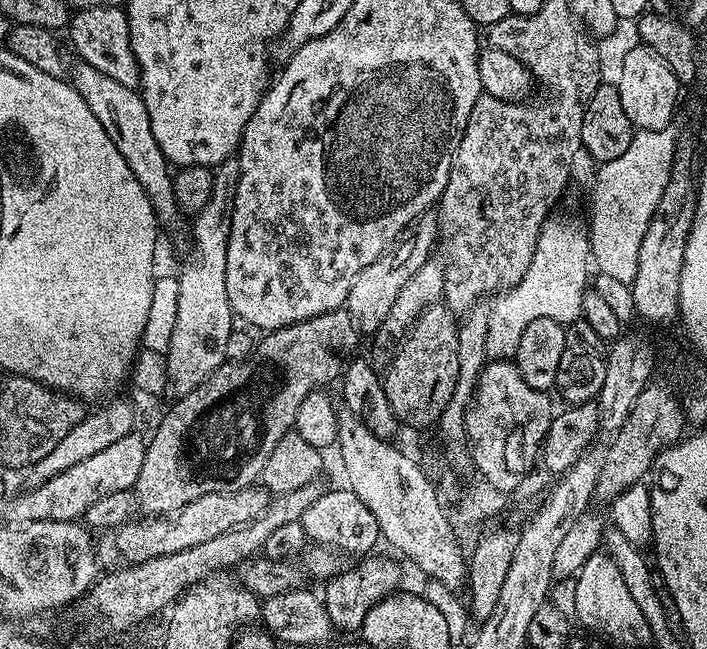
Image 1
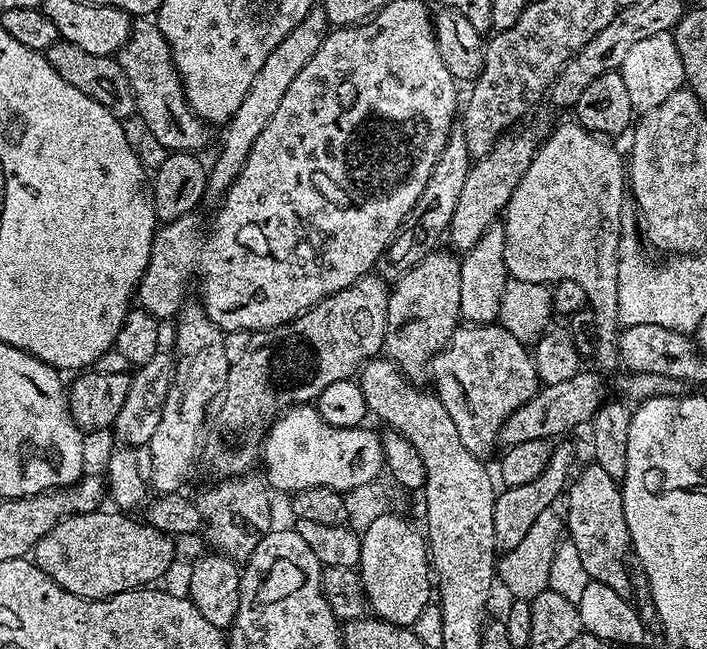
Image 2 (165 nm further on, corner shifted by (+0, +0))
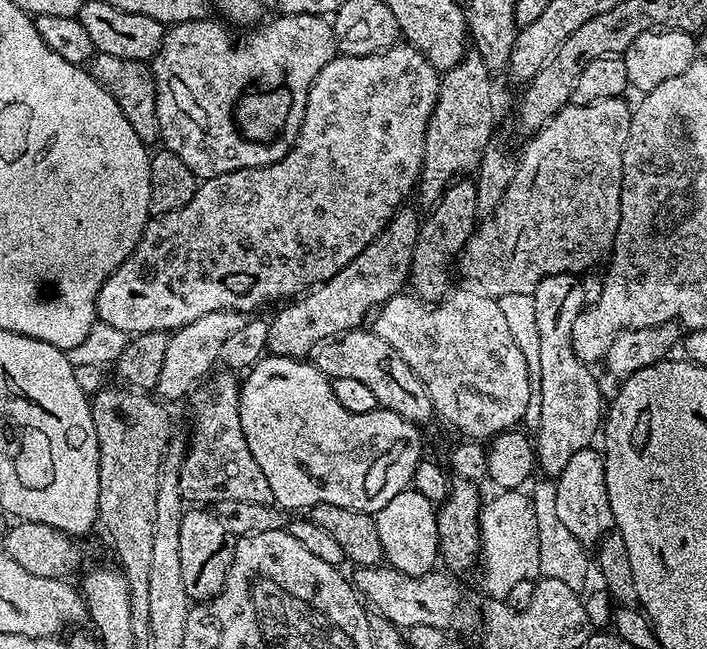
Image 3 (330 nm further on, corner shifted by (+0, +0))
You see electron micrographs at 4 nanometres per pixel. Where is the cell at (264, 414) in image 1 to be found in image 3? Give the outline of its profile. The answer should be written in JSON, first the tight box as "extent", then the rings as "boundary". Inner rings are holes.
{"extent":[268,206,422,358],"boundary":[[[409,206],[401,207],[399,212],[392,215],[392,220],[386,225],[378,236],[354,258],[334,278],[325,280],[322,284],[317,284],[311,290],[305,291],[299,298],[285,303],[284,308],[276,317],[268,320],[268,352],[274,356],[295,356],[304,358],[317,346],[326,340],[333,339],[340,335],[341,332],[355,332],[361,327],[360,324],[364,319],[371,317],[379,309],[381,304],[385,304],[391,296],[401,295],[400,288],[409,283],[410,269],[412,267],[412,255],[416,249],[416,239],[420,233],[422,223],[421,217],[416,217],[416,212]]]}

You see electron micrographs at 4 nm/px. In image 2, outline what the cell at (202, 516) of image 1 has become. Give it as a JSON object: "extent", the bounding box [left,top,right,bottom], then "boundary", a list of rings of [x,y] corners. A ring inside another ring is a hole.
{"extent":[34,510,172,600],"boundary":[[[120,510],[83,512],[59,520],[45,536],[36,543],[34,562],[58,586],[70,594],[87,600],[110,600],[119,592],[131,592],[141,586],[151,585],[172,564],[172,544],[163,532],[156,531],[147,523],[131,520],[131,515]]]}

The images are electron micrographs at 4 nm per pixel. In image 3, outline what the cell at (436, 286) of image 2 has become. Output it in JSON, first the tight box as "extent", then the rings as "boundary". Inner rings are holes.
{"extent":[410,178,478,302],"boundary":[[[461,178],[445,190],[443,198],[429,211],[432,213],[423,217],[410,269],[411,291],[421,301],[436,302],[448,295],[451,268],[454,268],[460,251],[478,227],[477,210],[475,183],[471,179]]]}

